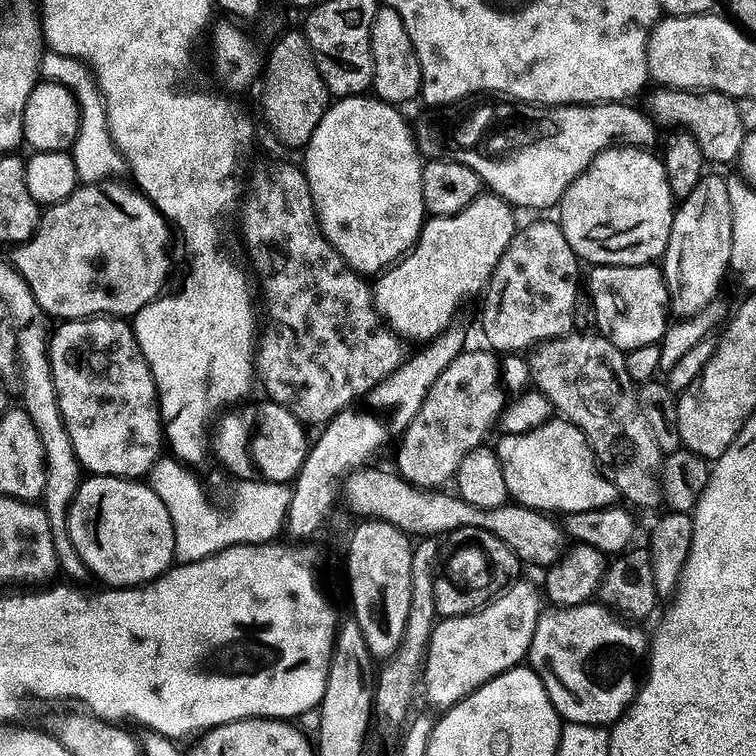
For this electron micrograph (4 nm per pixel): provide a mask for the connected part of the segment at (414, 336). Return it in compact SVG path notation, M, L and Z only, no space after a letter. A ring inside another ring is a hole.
M482 194L470 206L466 206L466 210L458 214L431 217L425 223L412 251L375 281L376 310L381 321L401 340L405 342L413 340L416 346L424 346L437 340L443 332L457 323L456 315L459 314L460 307L467 300L474 299L476 295L480 296L488 288L500 259L506 254L507 247L517 234L518 224L515 215L517 216L517 213L512 205L501 196Z

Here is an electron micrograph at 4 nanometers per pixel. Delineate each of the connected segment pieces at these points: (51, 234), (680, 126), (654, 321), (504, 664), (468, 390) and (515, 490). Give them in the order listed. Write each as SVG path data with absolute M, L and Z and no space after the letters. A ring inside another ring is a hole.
M112 182L107 187L84 184L72 196L49 207L41 215L38 230L25 244L19 245L10 256L12 267L22 274L45 317L53 316L56 322L92 320L96 316L134 318L147 304L152 304L169 287L168 275L172 272L172 256L168 247L174 232L164 216L148 197L135 187Z
M661 87L656 91L660 92L656 92L652 96L650 115L657 125L663 126L665 124L668 130L683 130L689 132L698 142L705 161L712 163L713 160L716 164L735 165L739 159L740 151L743 148L746 137L746 130L742 126L740 105L737 101L732 100L721 92L709 92L707 90L681 90L679 88Z
M655 263L635 265L632 268L610 265L608 267L593 267L592 277L587 277L586 288L590 291L590 299L594 302L594 310L598 314L596 328L599 335L604 336L614 346L625 354L634 350L642 350L642 346L660 344L670 331L670 305L668 302L668 287L664 281L664 273Z
M517 582L504 595L486 605L481 612L475 612L453 620L441 619L432 631L432 640L428 644L428 655L422 669L422 688L428 691L428 700L439 710L453 708L461 704L470 694L486 686L494 678L511 668L519 668L529 659L531 643L534 641L535 627L542 613L542 596L532 584Z
M492 350L486 352L461 352L450 366L442 372L442 378L434 382L430 394L426 394L426 402L422 402L422 410L418 410L418 418L407 428L399 443L400 453L396 456L399 475L404 477L417 488L427 490L440 490L456 479L456 471L462 466L466 454L481 447L492 428L492 423L501 419L506 408L505 389L502 387L502 364L497 353Z
M553 418L538 430L521 436L505 435L498 447L502 470L506 474L509 497L517 505L532 508L547 514L571 514L573 512L598 512L611 509L615 500L621 499L621 492L602 471L588 438L582 430L563 418Z

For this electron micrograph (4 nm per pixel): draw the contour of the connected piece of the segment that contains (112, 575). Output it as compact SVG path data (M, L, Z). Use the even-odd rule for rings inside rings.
M89 475L81 483L76 501L68 512L68 533L89 573L112 590L147 586L177 563L174 518L170 518L166 502L162 502L147 483L138 480Z

